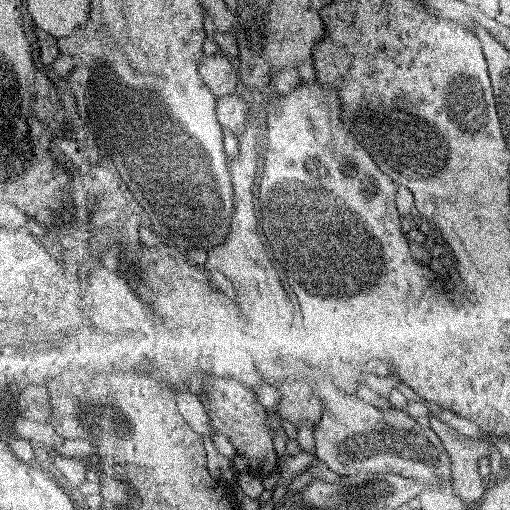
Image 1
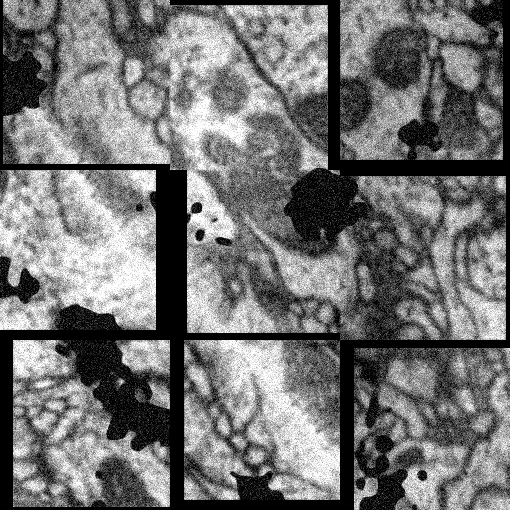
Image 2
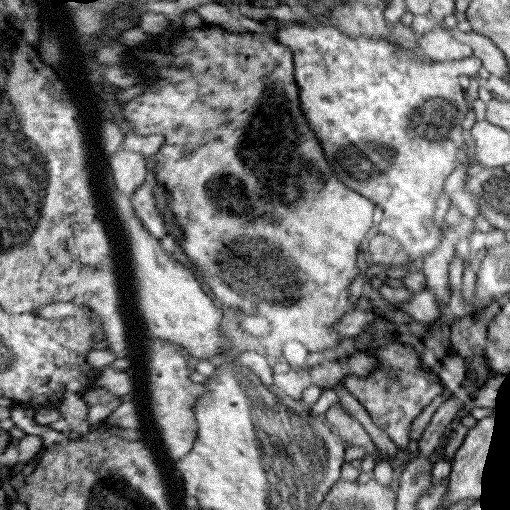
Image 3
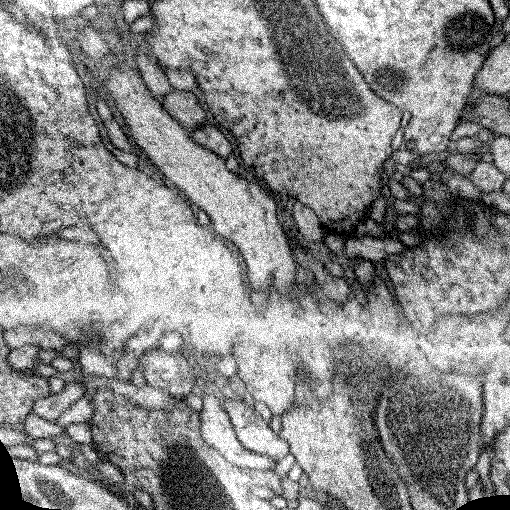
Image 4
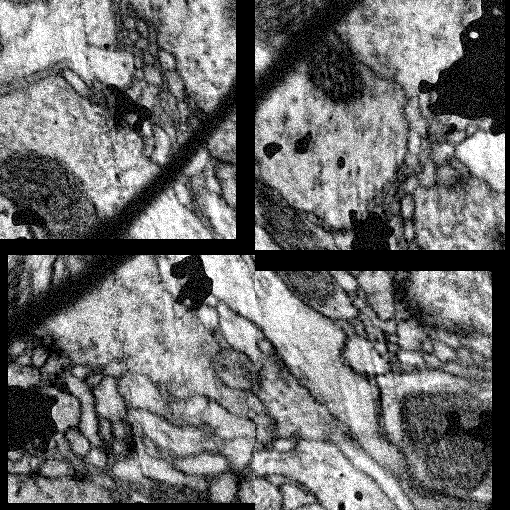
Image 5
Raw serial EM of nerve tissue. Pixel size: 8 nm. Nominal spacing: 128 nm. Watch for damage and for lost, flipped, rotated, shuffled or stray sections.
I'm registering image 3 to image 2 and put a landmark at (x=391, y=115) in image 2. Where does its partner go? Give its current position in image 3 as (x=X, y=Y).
(x=431, y=178)

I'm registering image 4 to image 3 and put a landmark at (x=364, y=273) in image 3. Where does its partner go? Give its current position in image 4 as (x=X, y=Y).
(x=394, y=178)

